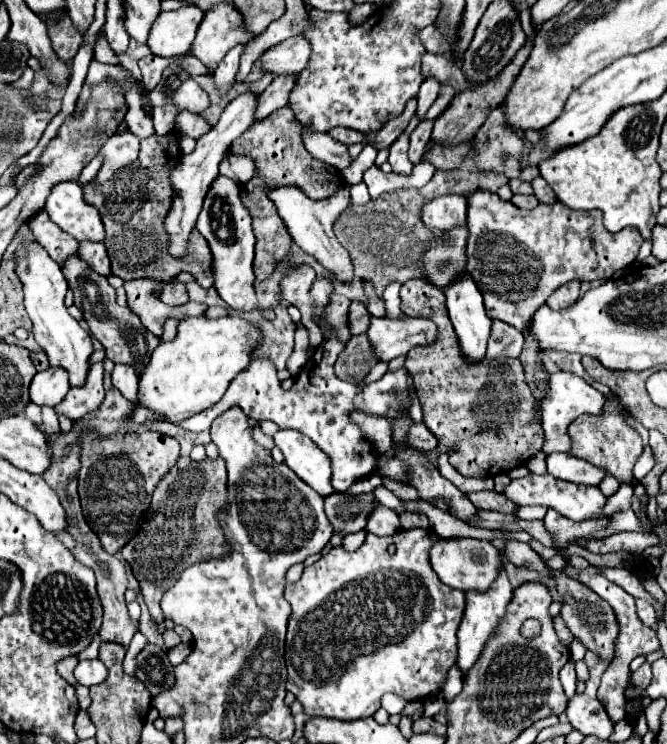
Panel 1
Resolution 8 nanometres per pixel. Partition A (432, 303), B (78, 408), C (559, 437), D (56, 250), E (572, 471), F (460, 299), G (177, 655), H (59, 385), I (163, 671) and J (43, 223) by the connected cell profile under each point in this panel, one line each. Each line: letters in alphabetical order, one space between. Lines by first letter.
A
B
C
D J
E
F
G
H
I

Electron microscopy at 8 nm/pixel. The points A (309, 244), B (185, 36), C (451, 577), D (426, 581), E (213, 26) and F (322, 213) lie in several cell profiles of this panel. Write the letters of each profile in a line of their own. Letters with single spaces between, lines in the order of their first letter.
A F
B
C
D
E

